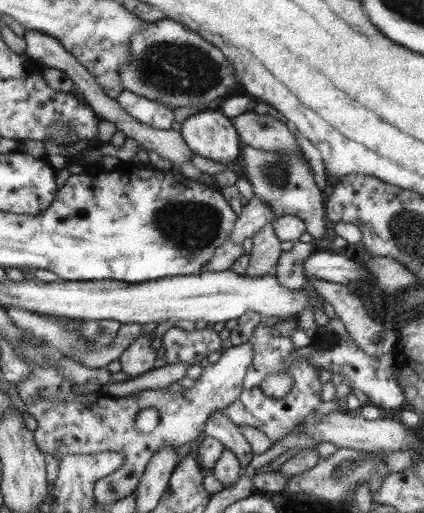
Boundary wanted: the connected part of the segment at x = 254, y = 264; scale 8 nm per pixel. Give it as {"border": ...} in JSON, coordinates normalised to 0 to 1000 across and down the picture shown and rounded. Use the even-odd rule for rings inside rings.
{"border":[[[646,427],[632,431],[594,462],[599,478],[594,478],[594,493],[585,497],[590,513],[585,513],[580,532],[571,540],[618,540],[618,536],[627,536],[627,528],[646,524],[646,517],[656,513],[656,501],[665,497],[665,489],[660,489],[660,470],[646,458],[642,435],[646,435]]]}

